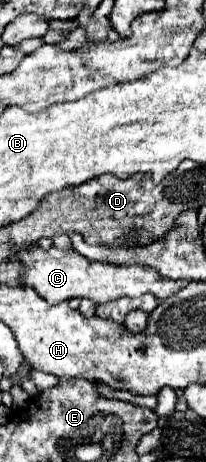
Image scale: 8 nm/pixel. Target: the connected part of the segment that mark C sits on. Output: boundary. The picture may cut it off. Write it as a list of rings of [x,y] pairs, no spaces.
[[[30,248],[22,254],[18,254],[16,260],[26,262],[26,272],[22,274],[22,284],[34,288],[48,304],[58,304],[70,298],[90,298],[96,304],[110,302],[114,298],[122,296],[142,296],[146,292],[152,292],[156,298],[168,298],[170,294],[178,292],[182,286],[186,286],[184,280],[170,280],[158,274],[158,270],[150,266],[114,266],[104,262],[90,262],[84,256],[80,256],[76,250],[42,250],[42,248]]]

